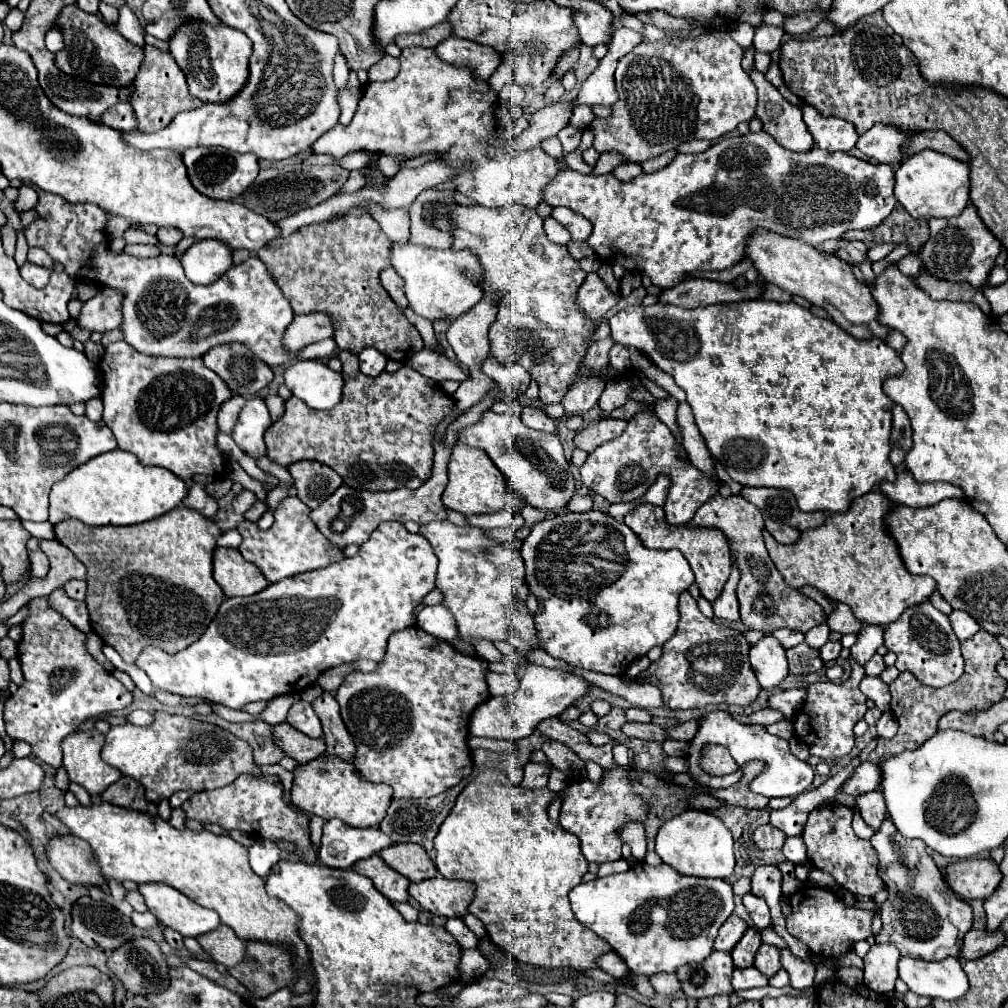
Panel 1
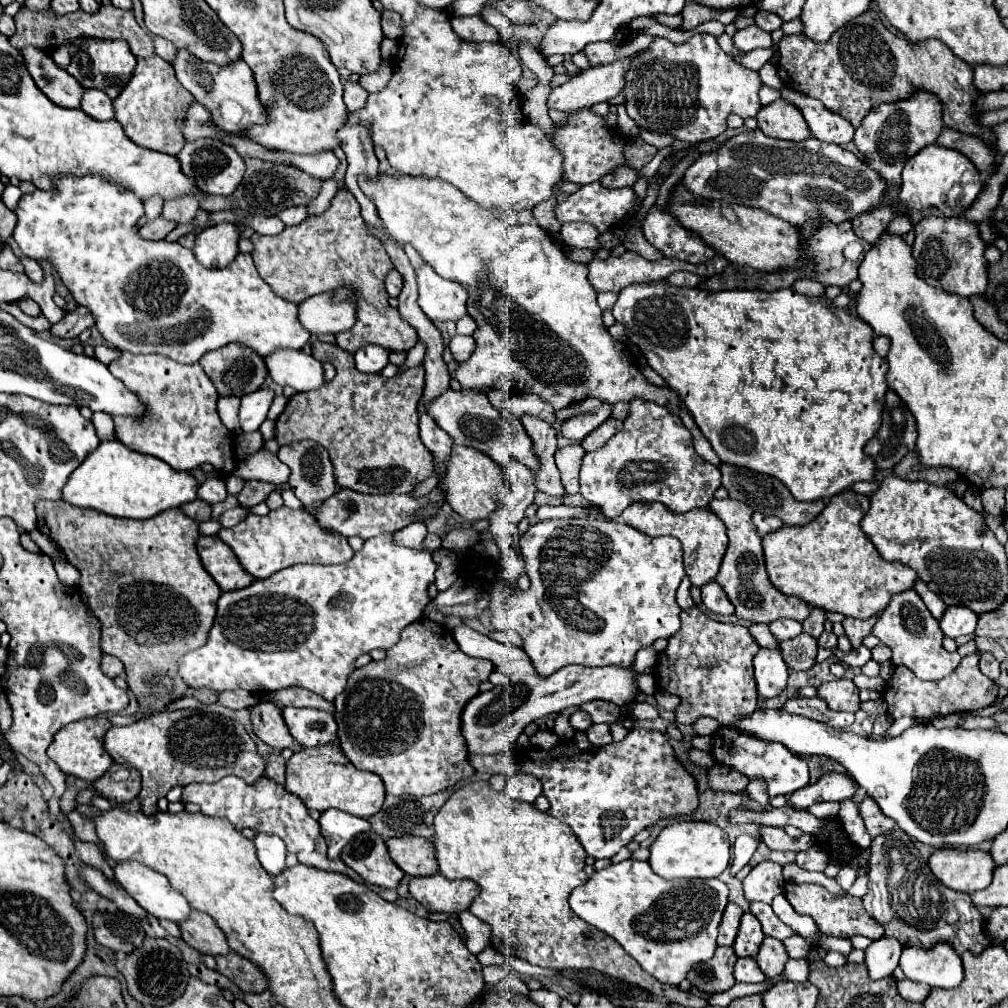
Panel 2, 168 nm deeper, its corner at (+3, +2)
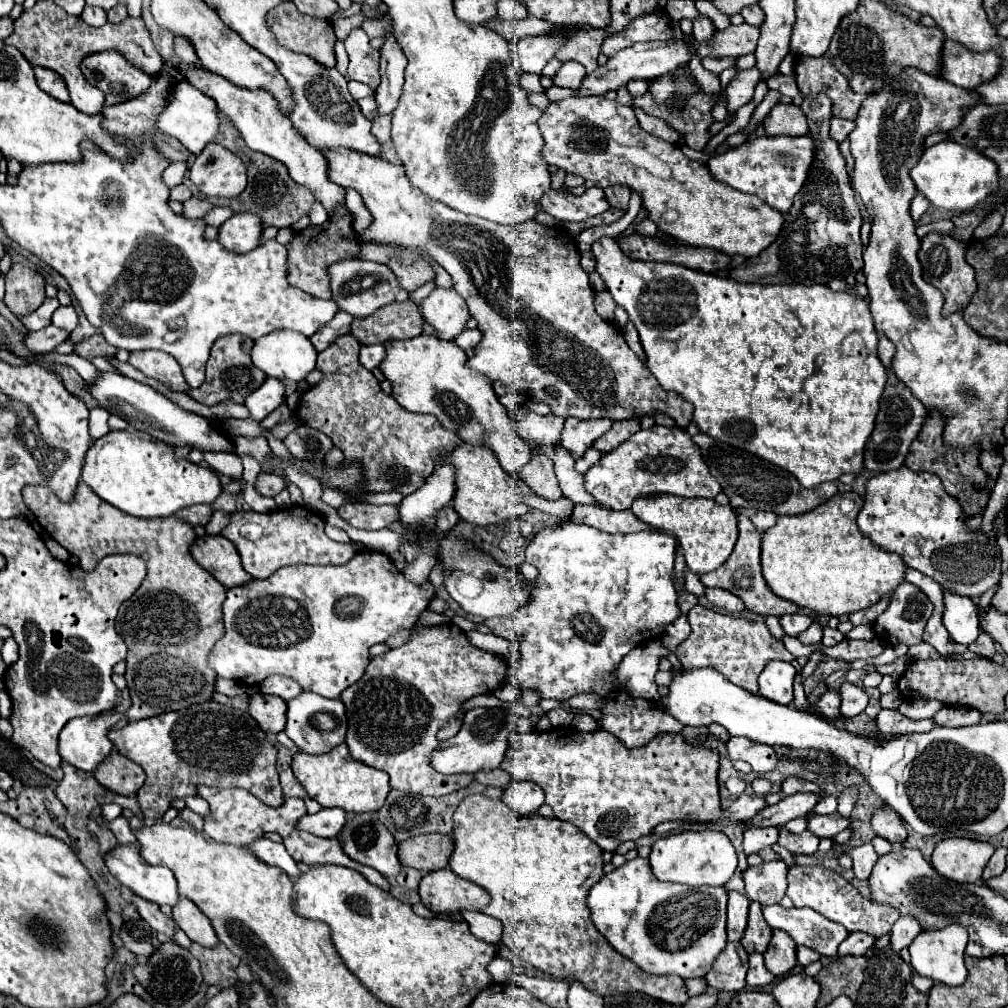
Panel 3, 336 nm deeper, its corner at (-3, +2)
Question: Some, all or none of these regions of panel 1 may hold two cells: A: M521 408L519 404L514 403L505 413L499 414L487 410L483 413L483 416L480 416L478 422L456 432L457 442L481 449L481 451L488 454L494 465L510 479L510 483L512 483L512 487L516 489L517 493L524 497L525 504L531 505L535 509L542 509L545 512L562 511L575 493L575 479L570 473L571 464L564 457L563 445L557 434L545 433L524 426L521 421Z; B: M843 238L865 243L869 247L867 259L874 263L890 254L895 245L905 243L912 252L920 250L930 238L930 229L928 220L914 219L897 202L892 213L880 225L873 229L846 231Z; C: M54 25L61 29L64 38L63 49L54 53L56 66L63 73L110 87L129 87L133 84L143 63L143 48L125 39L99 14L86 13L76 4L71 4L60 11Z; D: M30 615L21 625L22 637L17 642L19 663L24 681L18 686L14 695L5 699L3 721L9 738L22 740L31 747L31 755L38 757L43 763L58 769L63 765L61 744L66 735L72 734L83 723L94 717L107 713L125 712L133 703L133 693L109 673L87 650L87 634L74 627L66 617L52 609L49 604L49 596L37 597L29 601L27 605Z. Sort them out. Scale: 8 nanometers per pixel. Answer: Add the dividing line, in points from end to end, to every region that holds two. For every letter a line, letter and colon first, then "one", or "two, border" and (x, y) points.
A: one
B: two, border (895, 244), (888, 241), (868, 246)
C: one
D: one

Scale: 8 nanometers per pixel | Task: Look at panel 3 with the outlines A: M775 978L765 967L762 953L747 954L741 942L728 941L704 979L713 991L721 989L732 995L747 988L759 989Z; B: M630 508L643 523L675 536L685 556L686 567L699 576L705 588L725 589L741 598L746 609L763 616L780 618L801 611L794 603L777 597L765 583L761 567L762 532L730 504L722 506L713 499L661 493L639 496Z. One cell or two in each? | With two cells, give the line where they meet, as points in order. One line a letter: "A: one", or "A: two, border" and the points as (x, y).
A: two, border (748, 954), (745, 974), (747, 987)
B: two, border (738, 514), (737, 538), (730, 555), (717, 568), (703, 572), (699, 576)

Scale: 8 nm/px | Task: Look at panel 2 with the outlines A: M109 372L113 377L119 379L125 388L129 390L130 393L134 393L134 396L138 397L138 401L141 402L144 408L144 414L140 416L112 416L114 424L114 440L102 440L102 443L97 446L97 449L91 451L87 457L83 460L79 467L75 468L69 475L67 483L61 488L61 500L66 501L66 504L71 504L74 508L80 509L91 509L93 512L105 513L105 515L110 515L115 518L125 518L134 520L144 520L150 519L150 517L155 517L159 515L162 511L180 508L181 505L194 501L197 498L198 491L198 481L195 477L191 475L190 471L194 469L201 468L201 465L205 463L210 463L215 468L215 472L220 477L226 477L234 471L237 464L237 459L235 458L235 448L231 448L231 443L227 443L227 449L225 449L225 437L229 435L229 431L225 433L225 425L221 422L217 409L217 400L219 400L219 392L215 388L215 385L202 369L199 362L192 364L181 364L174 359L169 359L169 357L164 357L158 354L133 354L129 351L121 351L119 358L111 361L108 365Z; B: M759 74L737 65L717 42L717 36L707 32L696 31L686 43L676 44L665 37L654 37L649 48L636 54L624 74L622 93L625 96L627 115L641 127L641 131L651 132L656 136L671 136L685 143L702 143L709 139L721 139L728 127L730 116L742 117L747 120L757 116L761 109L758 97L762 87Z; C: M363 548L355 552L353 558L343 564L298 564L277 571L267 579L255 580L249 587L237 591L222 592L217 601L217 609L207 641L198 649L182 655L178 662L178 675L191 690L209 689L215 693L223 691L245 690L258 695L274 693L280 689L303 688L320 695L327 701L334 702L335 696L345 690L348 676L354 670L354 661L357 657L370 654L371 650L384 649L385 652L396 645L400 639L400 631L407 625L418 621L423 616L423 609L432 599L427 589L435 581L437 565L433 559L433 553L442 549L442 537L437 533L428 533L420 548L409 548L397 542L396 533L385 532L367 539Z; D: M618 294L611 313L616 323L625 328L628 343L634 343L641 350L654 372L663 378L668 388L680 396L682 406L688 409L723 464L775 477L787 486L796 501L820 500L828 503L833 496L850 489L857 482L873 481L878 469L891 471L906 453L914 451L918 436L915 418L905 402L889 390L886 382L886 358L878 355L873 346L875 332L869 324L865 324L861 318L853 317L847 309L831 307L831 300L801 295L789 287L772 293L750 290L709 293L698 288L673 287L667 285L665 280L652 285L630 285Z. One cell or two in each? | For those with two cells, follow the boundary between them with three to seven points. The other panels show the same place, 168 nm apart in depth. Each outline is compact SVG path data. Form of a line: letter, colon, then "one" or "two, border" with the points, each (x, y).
A: two, border (116, 439), (132, 450), (160, 458), (176, 470), (189, 472)
B: one
C: one
D: two, border (888, 389), (884, 396), (880, 426), (875, 435), (864, 446), (864, 450), (878, 468)

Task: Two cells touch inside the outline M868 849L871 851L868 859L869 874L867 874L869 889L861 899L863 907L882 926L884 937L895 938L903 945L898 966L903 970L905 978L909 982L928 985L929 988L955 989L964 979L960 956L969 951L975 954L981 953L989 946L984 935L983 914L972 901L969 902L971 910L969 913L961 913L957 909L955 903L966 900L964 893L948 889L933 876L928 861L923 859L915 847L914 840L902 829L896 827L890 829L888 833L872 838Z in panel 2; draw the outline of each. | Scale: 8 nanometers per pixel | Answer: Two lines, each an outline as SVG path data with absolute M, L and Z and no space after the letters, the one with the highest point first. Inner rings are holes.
M896 827L890 829L888 833L872 838L871 846L868 849L871 851L871 856L868 859L869 874L867 874L869 889L861 900L865 911L884 929L884 937L895 938L903 947L918 947L920 949L930 949L937 943L949 944L959 956L969 951L978 954L989 946L984 935L985 919L983 914L972 901L969 902L971 910L969 913L961 913L957 909L955 903L966 900L964 893L948 889L946 885L937 880L937 877L933 876L928 861L923 859L915 847L914 840L902 829Z
M937 943L930 949L904 947L898 966L909 982L953 990L964 979L961 961L951 945Z

